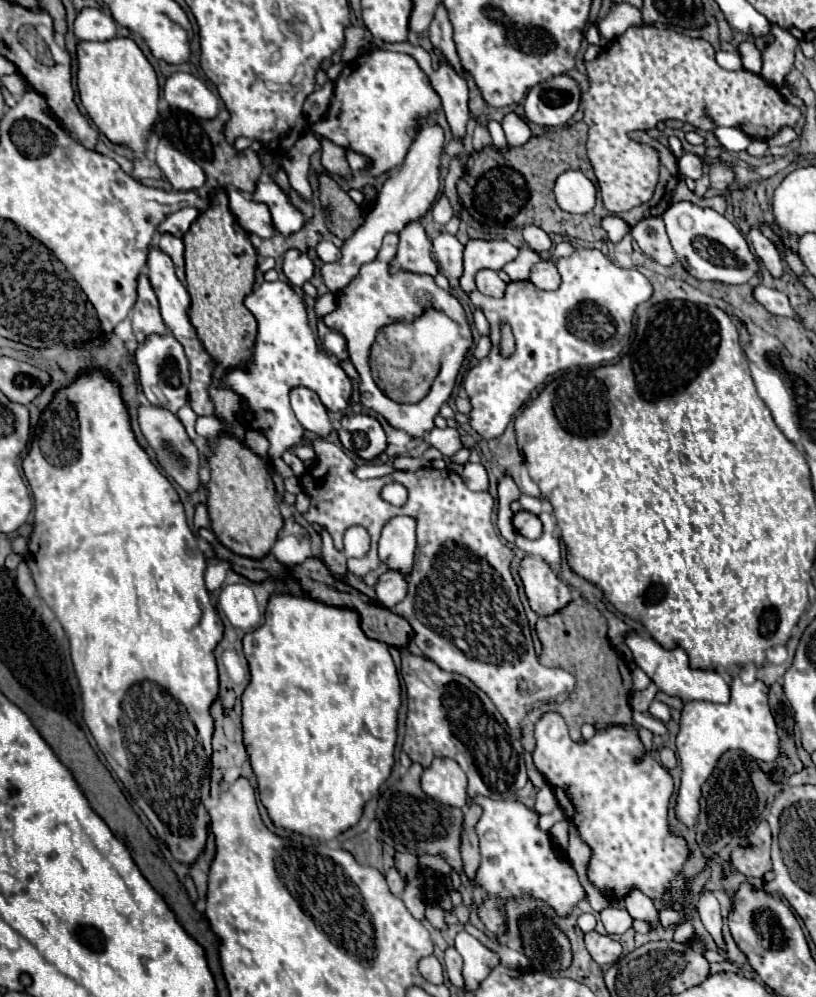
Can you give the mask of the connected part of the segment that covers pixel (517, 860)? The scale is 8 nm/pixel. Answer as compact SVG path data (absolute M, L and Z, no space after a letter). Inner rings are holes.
M476 796L474 800L484 810L476 826L480 838L480 854L482 854L482 864L476 874L476 884L484 886L490 894L488 902L478 910L478 914L492 932L492 936L504 932L504 922L496 910L498 904L496 898L504 900L510 896L530 894L534 898L546 900L556 910L558 916L566 916L572 910L572 906L578 904L586 894L578 882L572 864L554 850L550 834L536 828L538 814L520 802L490 800L482 796Z

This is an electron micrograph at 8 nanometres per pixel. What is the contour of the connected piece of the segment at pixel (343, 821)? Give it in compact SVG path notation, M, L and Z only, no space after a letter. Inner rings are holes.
M274 594L268 600L264 624L244 636L244 656L250 666L250 684L242 694L242 724L244 724L244 744L252 762L252 768L258 776L258 792L260 800L266 806L272 822L278 828L294 830L318 840L330 840L340 832L352 828L362 814L366 800L370 800L380 784L390 776L394 766L394 746L396 746L396 728L398 728L398 708L402 704L402 688L398 680L398 672L394 660L388 652L388 646L376 640L370 640L360 628L360 614L354 608L336 608L316 602L310 596L296 594Z

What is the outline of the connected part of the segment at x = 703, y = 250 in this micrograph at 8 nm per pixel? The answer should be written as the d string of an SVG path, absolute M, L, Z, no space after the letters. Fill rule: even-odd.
M678 202L662 214L662 220L666 222L666 232L678 260L694 278L724 284L744 284L758 278L758 258L752 254L742 232L722 214L690 202Z

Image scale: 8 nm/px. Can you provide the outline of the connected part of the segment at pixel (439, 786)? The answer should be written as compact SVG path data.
M436 758L422 774L422 790L434 800L464 808L468 804L466 774L452 758Z

